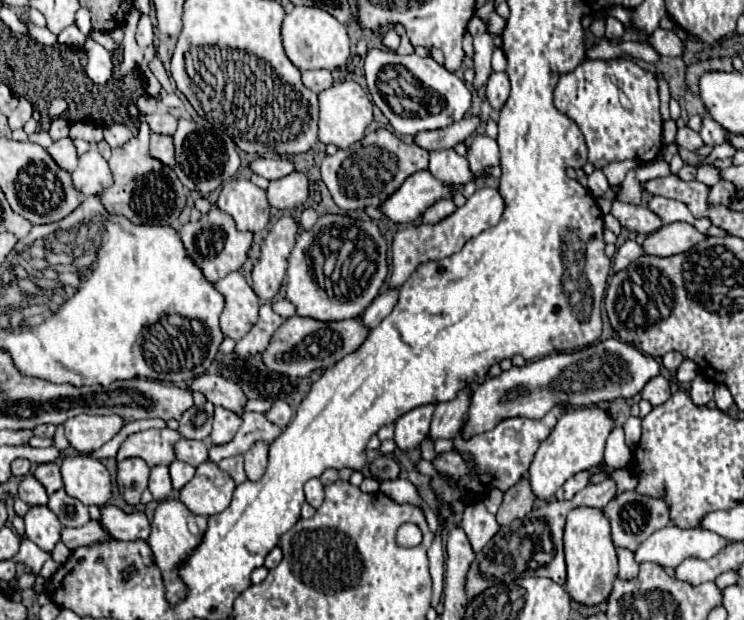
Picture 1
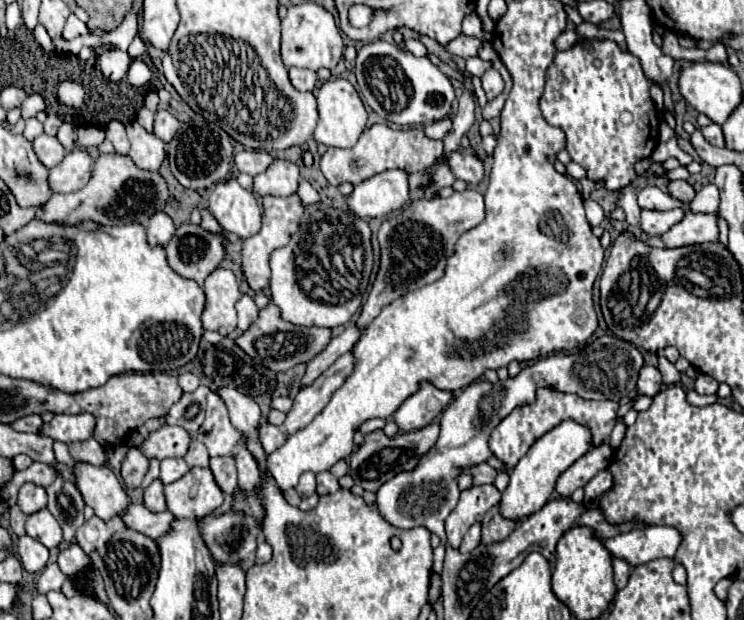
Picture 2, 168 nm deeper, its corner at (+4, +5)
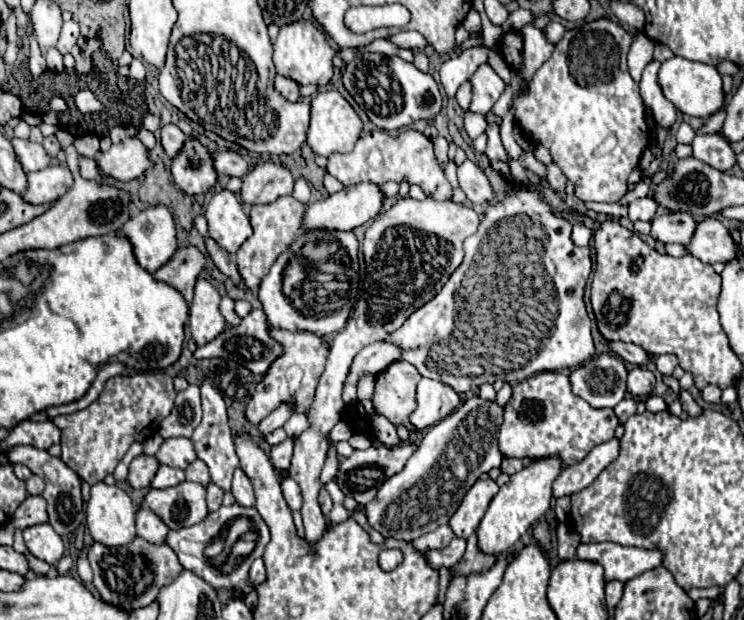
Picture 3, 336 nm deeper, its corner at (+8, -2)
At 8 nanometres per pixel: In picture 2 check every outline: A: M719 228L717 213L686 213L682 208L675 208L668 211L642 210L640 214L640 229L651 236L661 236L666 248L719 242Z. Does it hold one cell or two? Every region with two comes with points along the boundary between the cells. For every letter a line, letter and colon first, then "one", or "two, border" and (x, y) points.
A: two, border (686, 213), (678, 222), (659, 235)

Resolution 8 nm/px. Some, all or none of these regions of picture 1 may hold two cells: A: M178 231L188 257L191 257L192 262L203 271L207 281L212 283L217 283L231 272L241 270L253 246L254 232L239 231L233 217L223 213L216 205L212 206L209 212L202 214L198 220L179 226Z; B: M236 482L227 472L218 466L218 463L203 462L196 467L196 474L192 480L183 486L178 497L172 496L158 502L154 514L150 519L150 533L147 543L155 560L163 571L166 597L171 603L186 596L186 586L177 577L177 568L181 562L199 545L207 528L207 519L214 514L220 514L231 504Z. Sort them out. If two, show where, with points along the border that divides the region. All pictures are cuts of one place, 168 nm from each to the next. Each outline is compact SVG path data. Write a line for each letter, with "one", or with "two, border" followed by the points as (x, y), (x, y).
A: one
B: two, border (178, 496), (194, 513), (207, 517)

